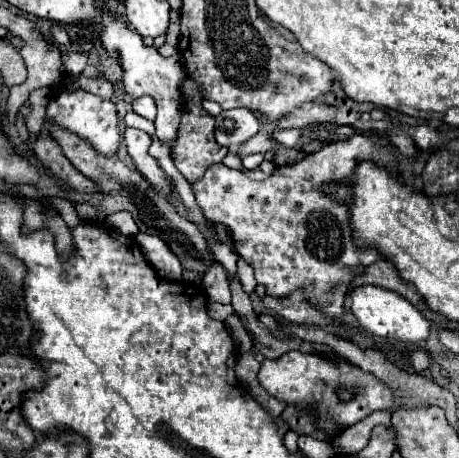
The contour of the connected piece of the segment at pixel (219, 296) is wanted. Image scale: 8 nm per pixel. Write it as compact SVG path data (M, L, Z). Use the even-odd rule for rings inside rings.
M214 259L214 267L210 267L202 277L202 287L210 301L230 303L230 279L226 275L226 269L216 259Z

